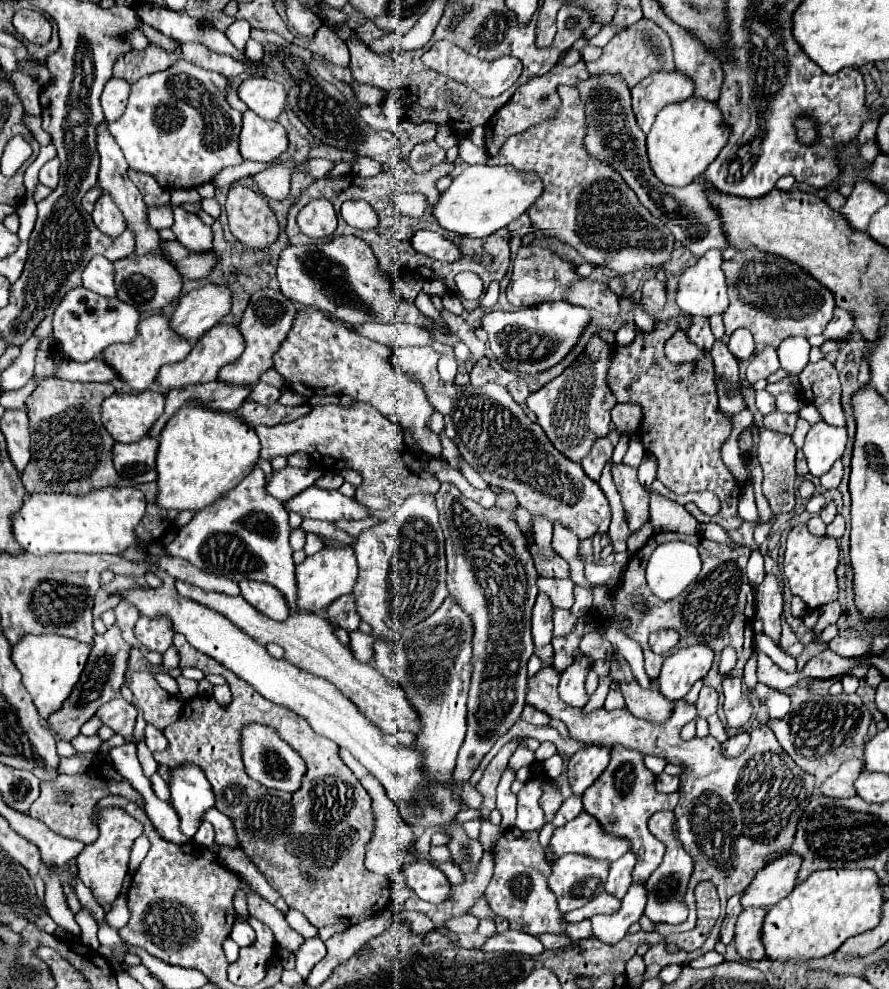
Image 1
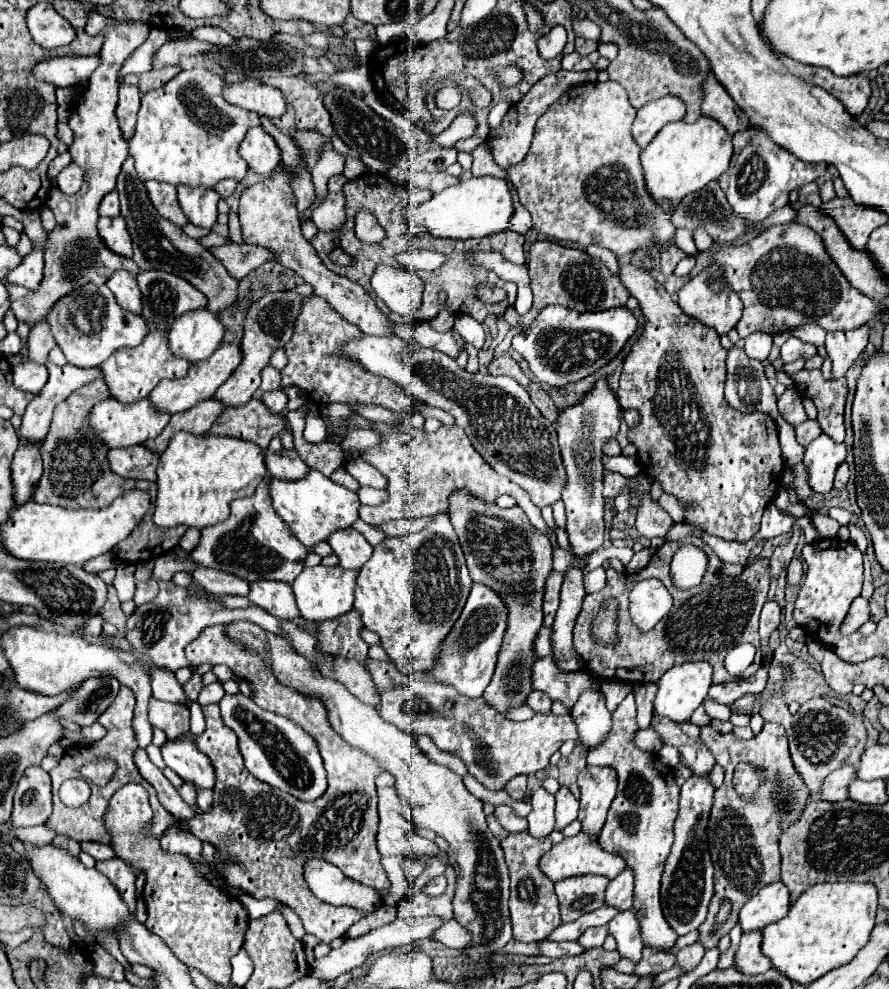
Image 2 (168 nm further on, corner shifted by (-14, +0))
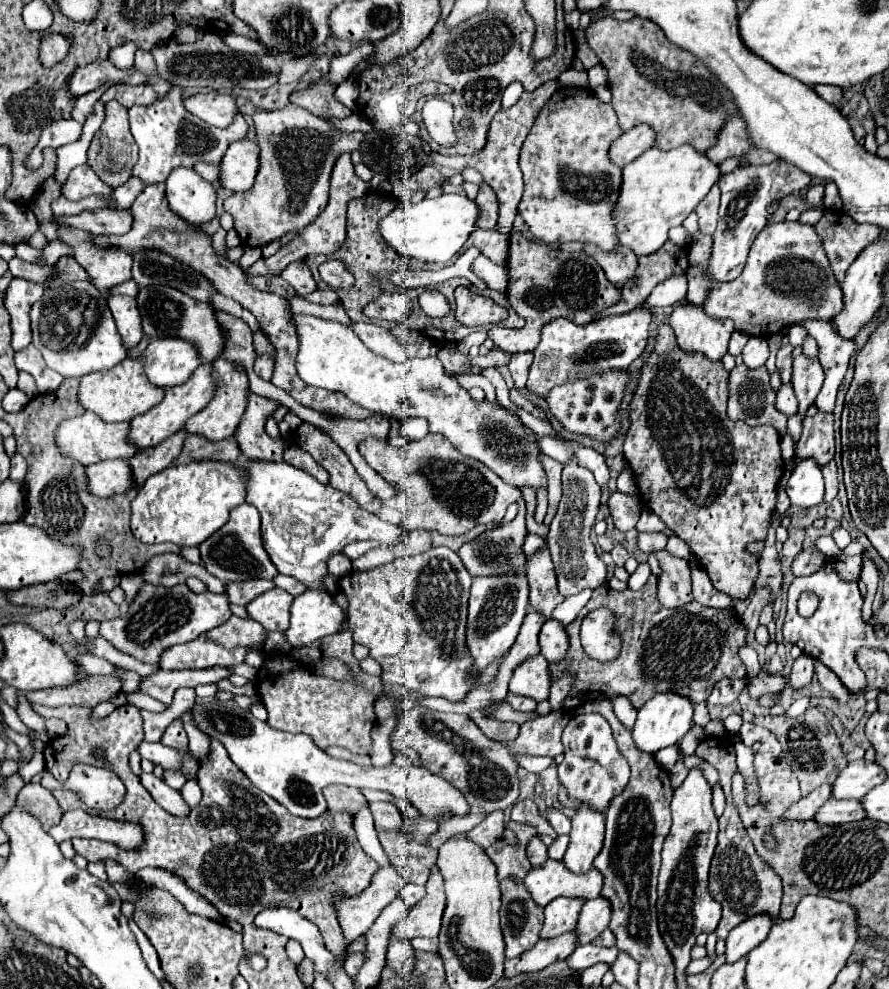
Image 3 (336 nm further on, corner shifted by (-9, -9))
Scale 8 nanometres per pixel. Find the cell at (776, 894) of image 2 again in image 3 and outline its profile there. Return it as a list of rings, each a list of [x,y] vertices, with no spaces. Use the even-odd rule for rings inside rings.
[[[755,914],[753,918],[747,918],[745,922],[737,924],[735,930],[731,930],[725,940],[727,962],[735,962],[741,956],[747,956],[749,950],[759,946],[767,938],[771,926],[773,926],[773,918],[769,914]]]

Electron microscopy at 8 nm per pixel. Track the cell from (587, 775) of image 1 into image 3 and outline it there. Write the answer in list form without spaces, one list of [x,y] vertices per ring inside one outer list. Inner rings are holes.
[[[587,802],[579,804],[573,816],[571,842],[563,856],[563,862],[573,872],[587,872],[593,866],[605,838],[605,814],[593,810]]]

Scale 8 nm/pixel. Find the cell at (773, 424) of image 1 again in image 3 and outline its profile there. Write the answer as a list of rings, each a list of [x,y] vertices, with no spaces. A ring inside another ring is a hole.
[[[783,384],[777,392],[777,410],[783,412],[785,416],[795,416],[797,414],[797,398],[793,394],[791,384]]]

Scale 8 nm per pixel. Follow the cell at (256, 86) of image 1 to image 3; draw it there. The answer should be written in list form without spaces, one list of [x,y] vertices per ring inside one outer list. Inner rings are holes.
[[[215,92],[193,94],[191,98],[185,100],[185,106],[201,120],[219,128],[227,128],[229,124],[233,124],[235,116],[241,112],[235,96],[215,94]]]

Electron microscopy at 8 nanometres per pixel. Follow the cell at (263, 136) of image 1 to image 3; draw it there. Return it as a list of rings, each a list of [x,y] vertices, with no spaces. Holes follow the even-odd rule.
[[[255,140],[233,142],[221,162],[221,186],[245,192],[253,186],[259,172],[259,144]]]

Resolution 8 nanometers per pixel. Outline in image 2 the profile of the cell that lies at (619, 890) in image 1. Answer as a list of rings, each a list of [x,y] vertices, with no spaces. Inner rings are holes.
[[[624,869],[618,877],[614,877],[608,883],[606,889],[606,905],[618,909],[618,911],[628,911],[632,907],[632,887],[634,887],[634,875],[630,869]]]

